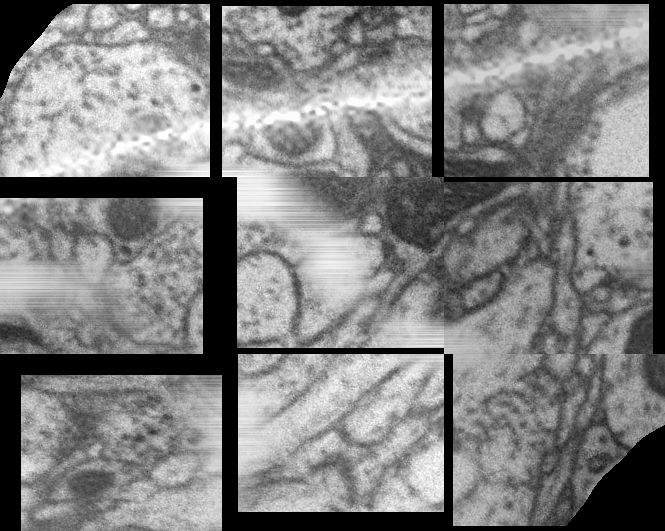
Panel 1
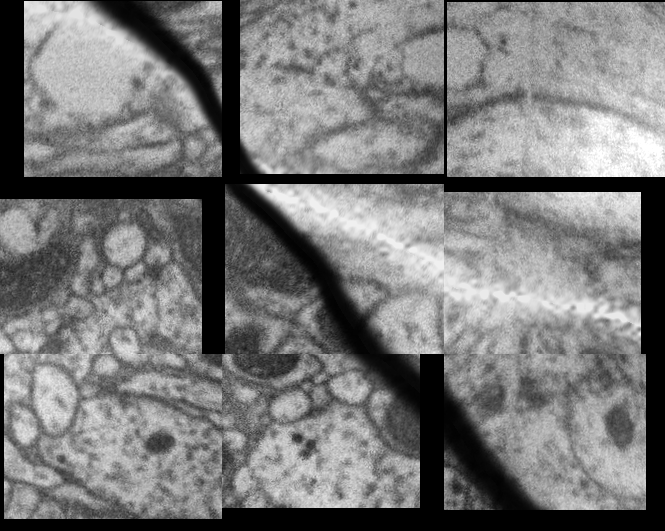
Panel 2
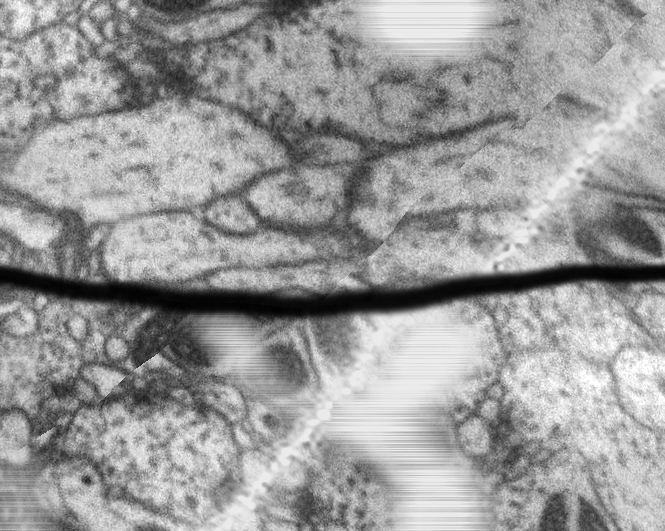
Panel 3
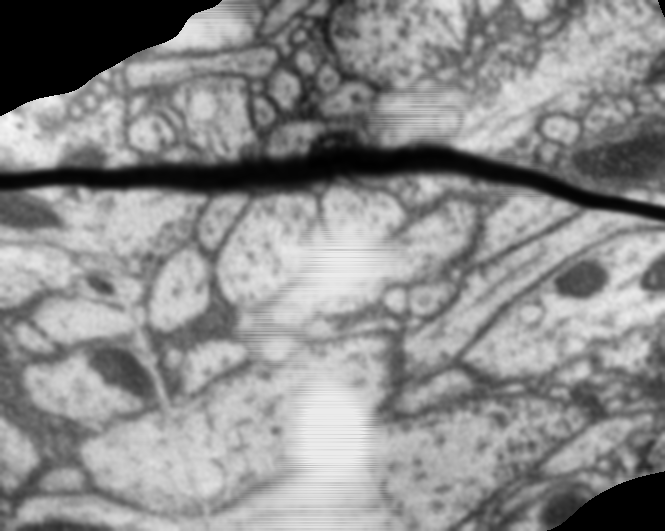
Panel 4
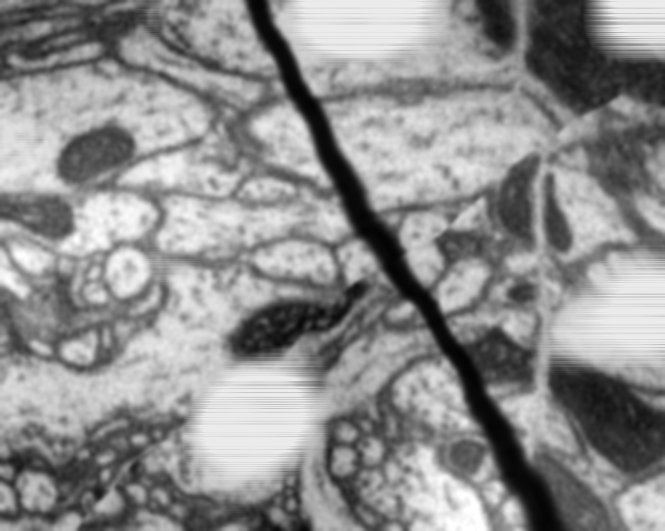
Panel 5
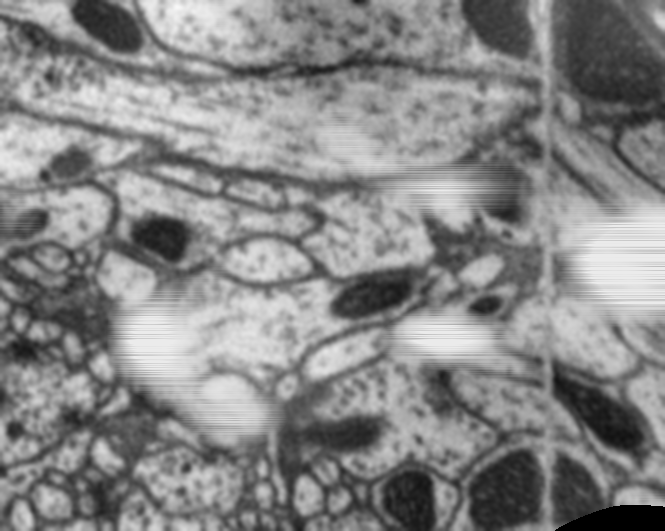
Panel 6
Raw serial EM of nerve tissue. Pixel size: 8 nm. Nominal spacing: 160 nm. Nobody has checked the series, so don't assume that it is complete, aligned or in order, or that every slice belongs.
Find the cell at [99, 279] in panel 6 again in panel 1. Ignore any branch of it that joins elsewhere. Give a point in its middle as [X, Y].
[502, 114]

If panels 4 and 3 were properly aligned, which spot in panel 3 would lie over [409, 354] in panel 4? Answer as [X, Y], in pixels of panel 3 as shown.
[274, 197]

